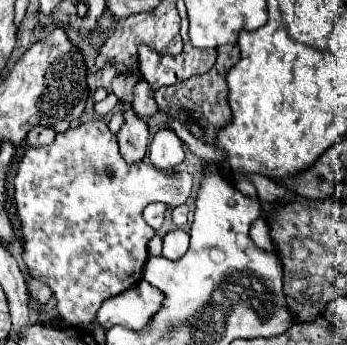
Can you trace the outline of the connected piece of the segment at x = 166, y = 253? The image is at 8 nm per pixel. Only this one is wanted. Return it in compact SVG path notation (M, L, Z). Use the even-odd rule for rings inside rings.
M176 228L176 230L170 230L166 236L164 236L164 248L162 248L162 256L164 258L170 258L170 260L178 260L186 254L188 250L188 244L190 244L190 236Z

